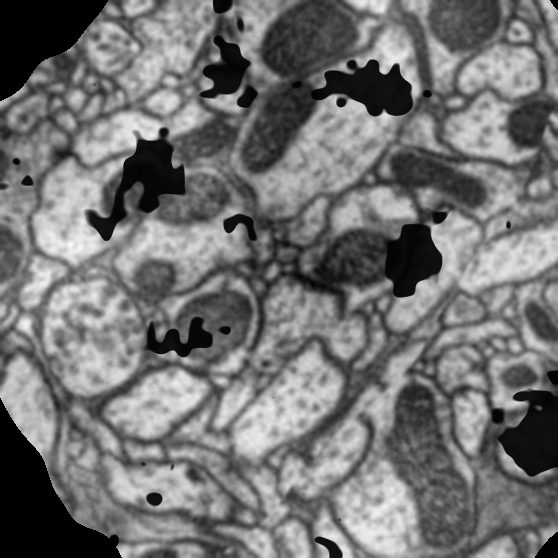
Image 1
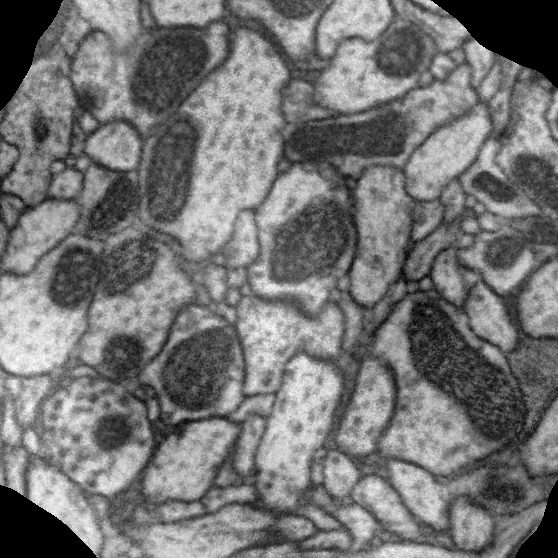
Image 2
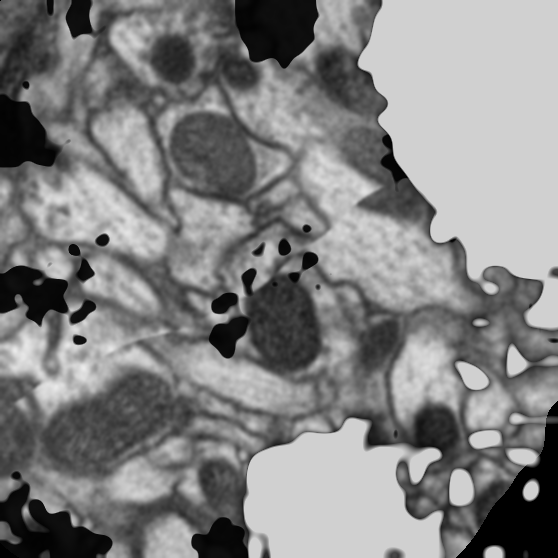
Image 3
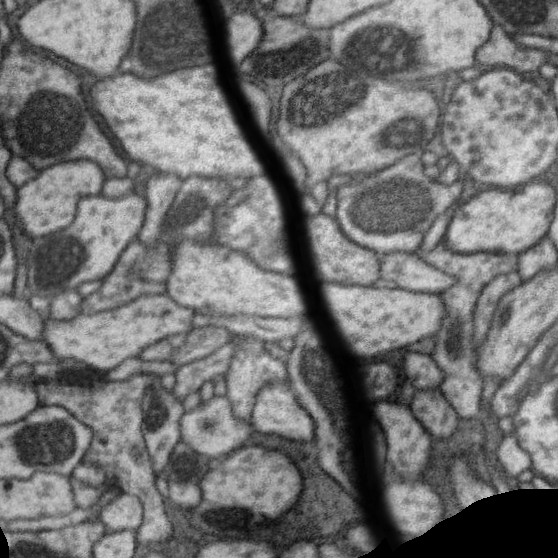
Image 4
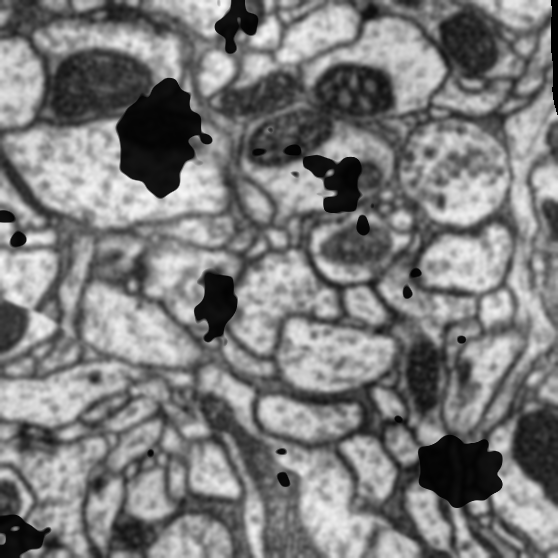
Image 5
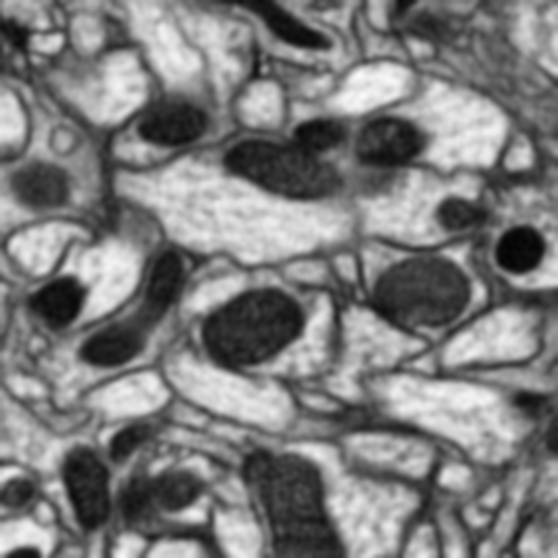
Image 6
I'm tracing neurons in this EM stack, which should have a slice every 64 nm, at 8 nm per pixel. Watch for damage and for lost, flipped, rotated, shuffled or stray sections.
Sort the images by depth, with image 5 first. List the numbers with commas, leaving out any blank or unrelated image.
5, 4, 1, 2, 6, 3

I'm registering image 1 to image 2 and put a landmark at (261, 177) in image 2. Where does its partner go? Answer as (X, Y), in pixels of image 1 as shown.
(349, 175)

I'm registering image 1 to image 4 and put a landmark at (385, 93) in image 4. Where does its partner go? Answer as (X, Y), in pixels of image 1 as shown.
(149, 233)

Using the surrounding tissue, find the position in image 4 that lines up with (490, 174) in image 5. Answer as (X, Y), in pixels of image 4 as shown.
(537, 128)

